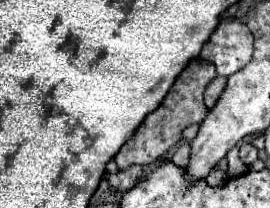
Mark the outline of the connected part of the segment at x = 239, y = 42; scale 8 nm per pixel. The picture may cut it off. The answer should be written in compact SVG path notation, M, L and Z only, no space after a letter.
M236 18L222 20L210 42L216 46L204 46L200 56L212 62L220 76L230 76L244 68L252 58L252 34L246 24Z

